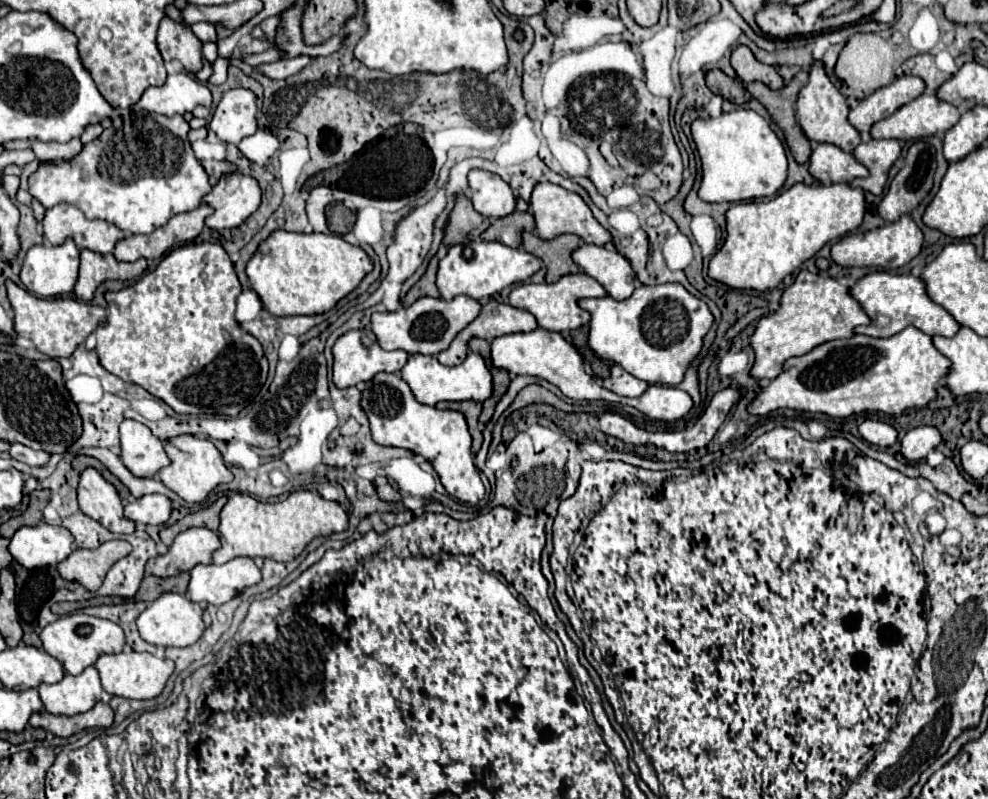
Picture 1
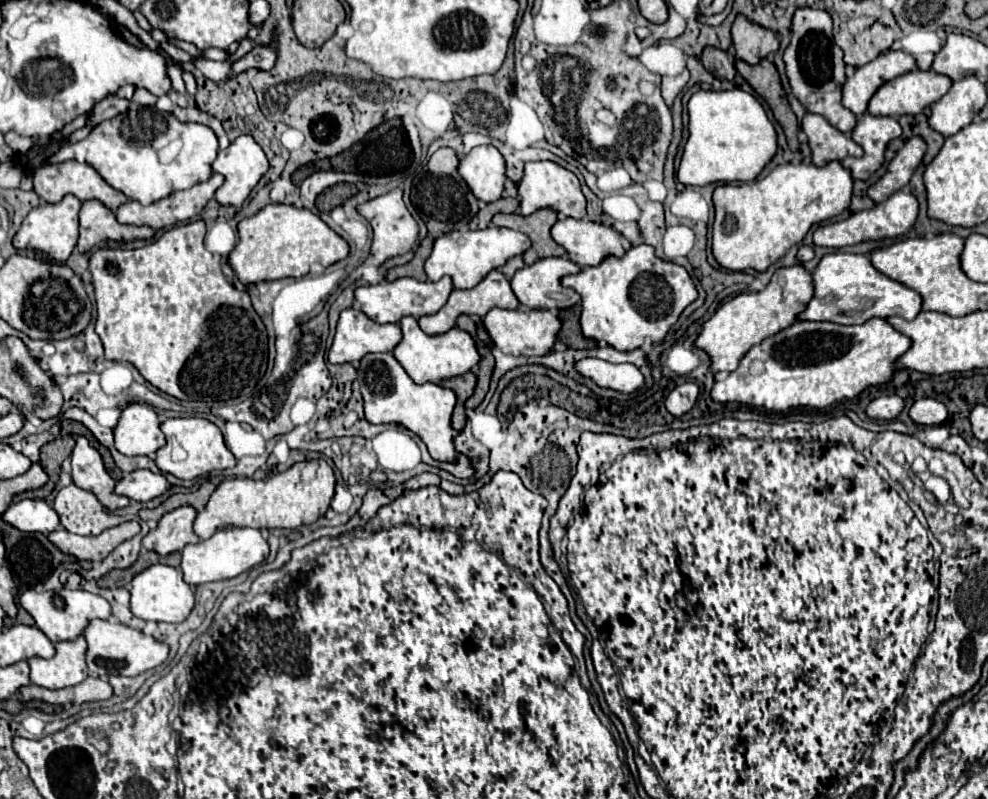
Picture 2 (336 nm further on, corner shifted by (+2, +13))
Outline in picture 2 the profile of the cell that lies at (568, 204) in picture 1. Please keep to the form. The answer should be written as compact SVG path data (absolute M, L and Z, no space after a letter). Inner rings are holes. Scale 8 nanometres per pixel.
M528 162L524 168L524 176L516 186L518 186L522 216L528 216L540 208L552 208L552 210L564 212L566 216L572 216L572 218L586 216L586 198L580 190L578 178L556 162Z

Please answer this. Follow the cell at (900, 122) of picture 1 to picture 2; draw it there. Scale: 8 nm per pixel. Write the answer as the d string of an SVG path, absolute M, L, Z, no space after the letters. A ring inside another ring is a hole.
M918 68L910 70L908 74L884 82L872 96L868 112L874 116L892 116L892 118L898 118L902 114L920 114L926 106L938 102L950 90L950 84L952 80L948 76L938 74L934 70L918 70Z

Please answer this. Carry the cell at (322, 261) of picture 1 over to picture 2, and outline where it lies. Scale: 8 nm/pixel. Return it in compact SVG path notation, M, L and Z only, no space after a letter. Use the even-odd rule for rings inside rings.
M268 204L254 216L240 220L238 236L240 236L240 240L234 246L234 250L230 252L228 262L242 284L256 284L262 280L278 280L278 278L288 278L288 276L302 278L308 274L308 270L314 262L318 262L322 266L330 266L348 256L346 240L340 238L326 222L322 222L320 216L312 214L306 208L296 208L296 206L288 206L288 204Z

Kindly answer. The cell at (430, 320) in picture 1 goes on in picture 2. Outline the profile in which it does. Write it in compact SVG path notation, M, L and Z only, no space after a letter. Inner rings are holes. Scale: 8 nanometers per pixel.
M444 276L438 282L418 282L414 278L398 278L394 282L382 280L380 284L374 286L360 286L356 288L356 300L362 306L362 312L372 318L374 322L388 324L388 322L398 322L402 316L414 316L420 318L424 314L434 314L446 304L450 292L454 290L452 280Z

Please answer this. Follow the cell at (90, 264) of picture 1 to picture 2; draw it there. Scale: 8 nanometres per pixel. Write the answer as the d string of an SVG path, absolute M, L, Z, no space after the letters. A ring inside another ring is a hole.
M86 200L82 202L80 210L80 238L78 250L88 252L92 246L100 244L102 240L116 240L116 242L130 242L136 238L148 240L154 236L150 226L134 226L134 224L120 224L114 212L104 206L100 200Z

